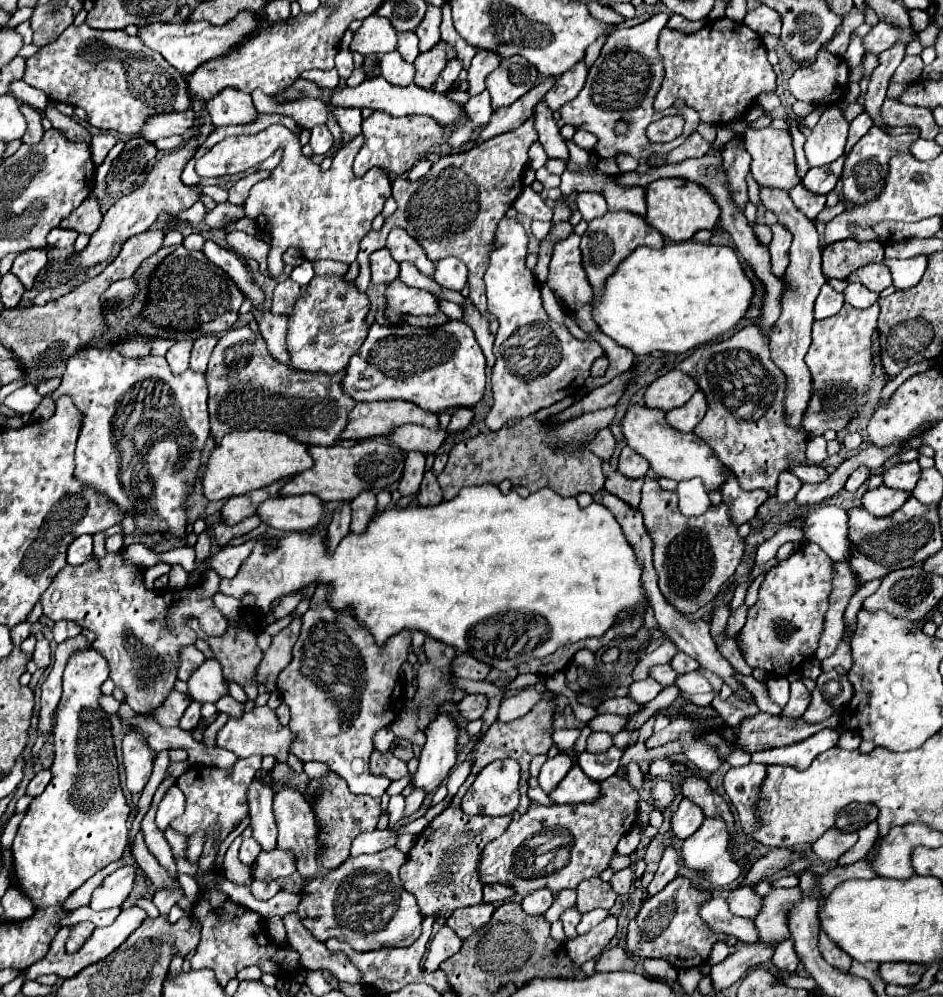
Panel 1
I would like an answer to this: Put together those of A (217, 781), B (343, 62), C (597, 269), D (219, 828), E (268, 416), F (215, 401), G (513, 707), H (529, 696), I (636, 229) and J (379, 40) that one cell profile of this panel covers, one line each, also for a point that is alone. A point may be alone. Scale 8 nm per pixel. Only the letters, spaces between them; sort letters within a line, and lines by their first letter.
A D
B
C I
E F
G H
J

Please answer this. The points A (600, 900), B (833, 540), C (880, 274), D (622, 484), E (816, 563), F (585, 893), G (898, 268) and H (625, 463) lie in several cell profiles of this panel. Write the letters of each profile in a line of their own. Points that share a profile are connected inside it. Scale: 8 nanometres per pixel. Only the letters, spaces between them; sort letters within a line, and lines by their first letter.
A F
B
C
D
E
G
H

